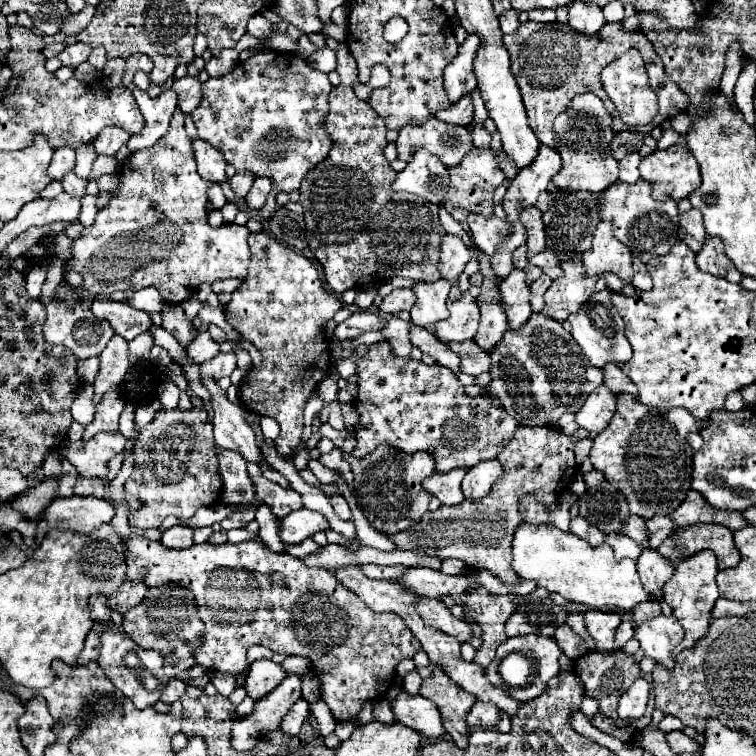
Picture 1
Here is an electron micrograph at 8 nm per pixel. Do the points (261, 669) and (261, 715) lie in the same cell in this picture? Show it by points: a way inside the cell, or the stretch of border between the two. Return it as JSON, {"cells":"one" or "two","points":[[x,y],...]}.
{"cells":"two","points":[[255,701],[261,700],[262,698],[265,698],[267,695],[270,695],[270,692],[273,692],[284,681],[284,678],[287,677]]}

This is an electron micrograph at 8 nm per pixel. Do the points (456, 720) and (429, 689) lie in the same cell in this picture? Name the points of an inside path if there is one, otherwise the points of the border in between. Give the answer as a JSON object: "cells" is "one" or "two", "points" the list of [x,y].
{"cells":"one","points":[[448,706]]}

